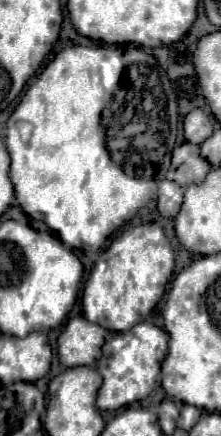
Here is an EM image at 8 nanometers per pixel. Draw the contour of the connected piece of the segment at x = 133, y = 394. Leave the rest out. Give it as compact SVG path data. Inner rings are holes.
M140 322L128 332L114 334L104 344L102 358L98 360L98 372L102 374L104 382L98 390L96 406L100 410L114 412L136 400L148 398L150 392L154 390L156 376L160 374L160 366L166 356L166 346L168 346L168 334L162 328L148 322Z

